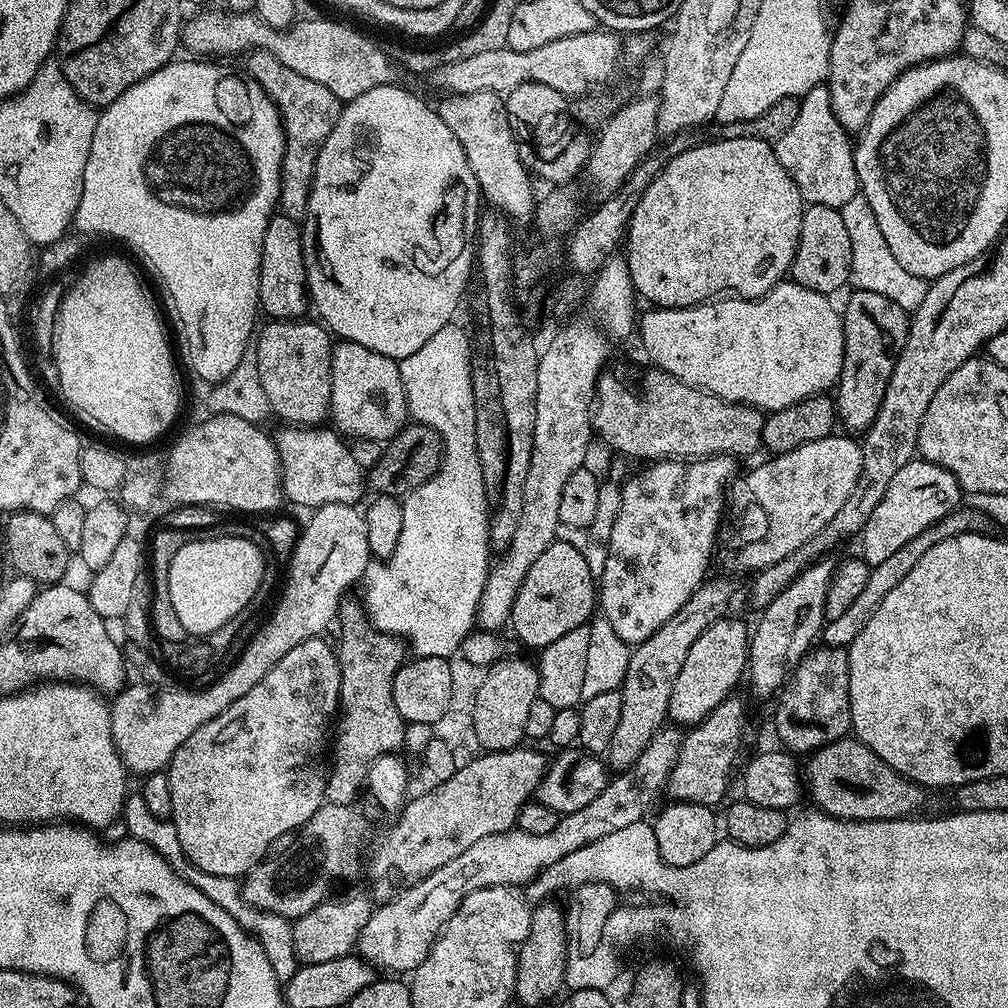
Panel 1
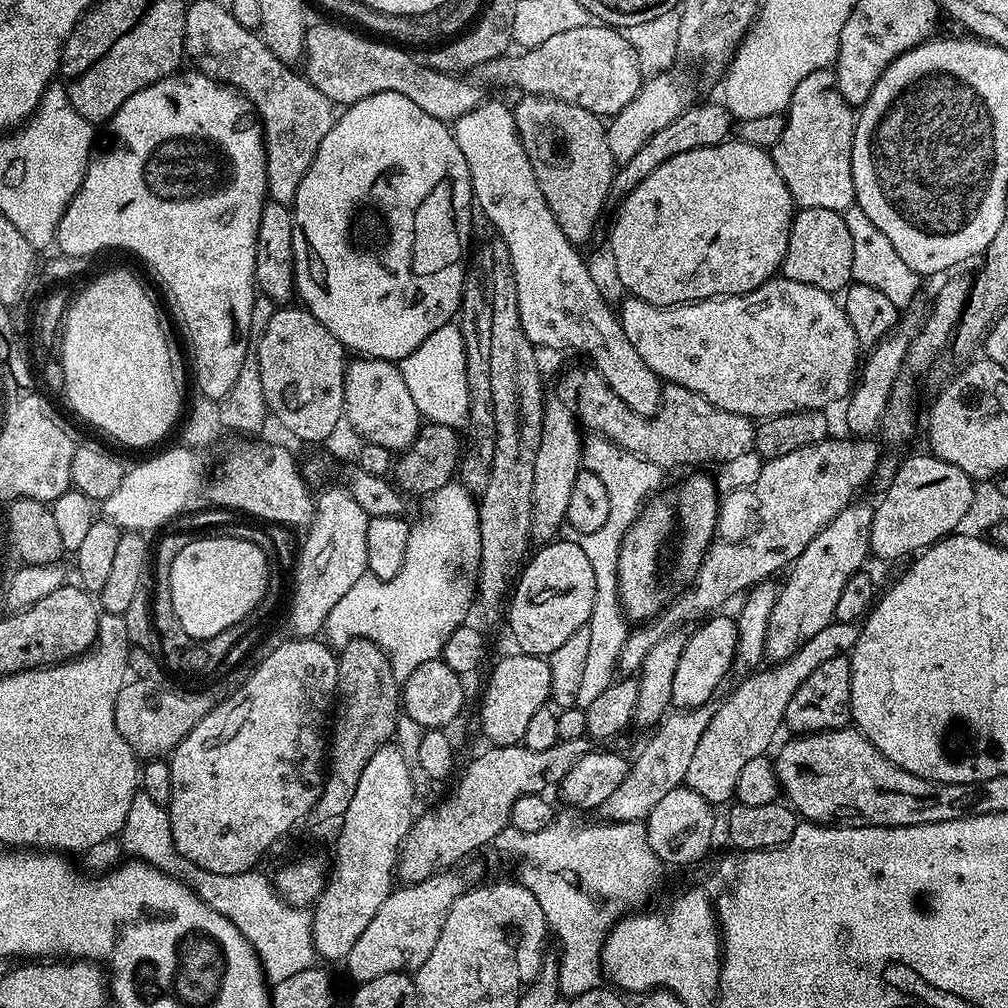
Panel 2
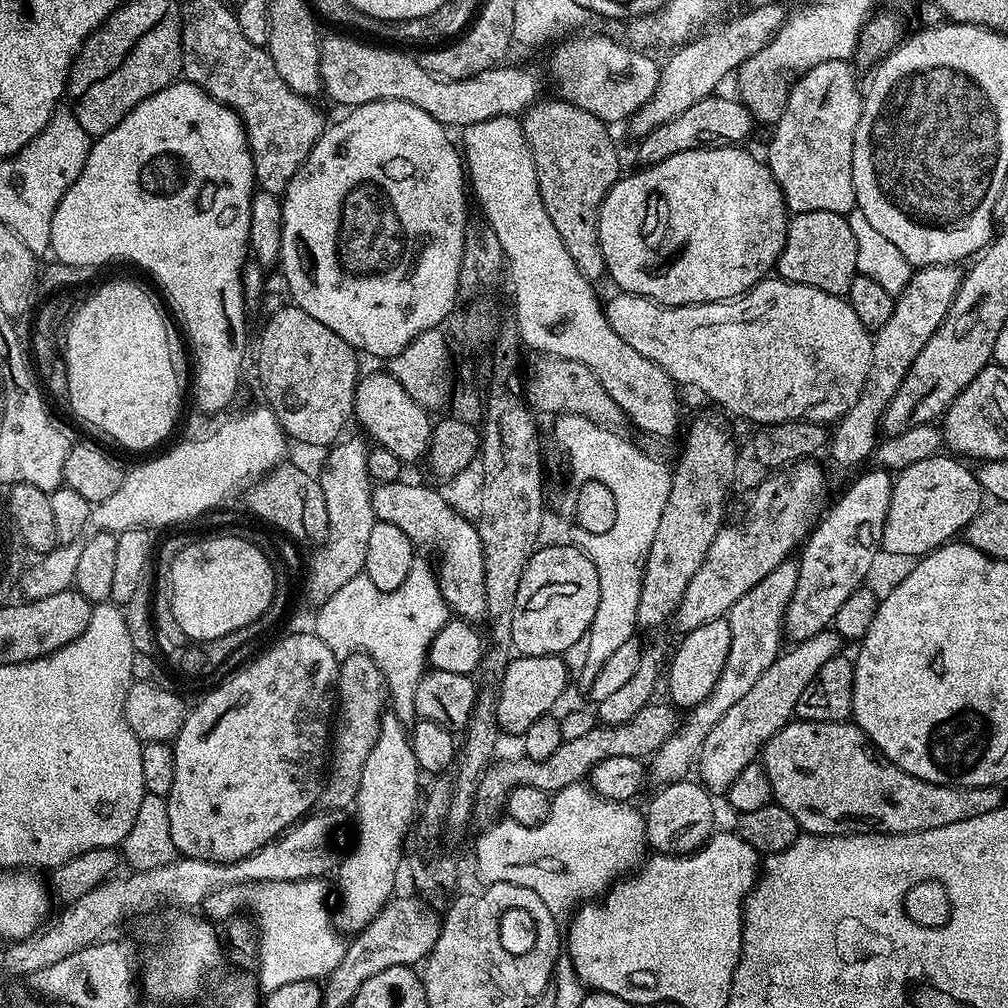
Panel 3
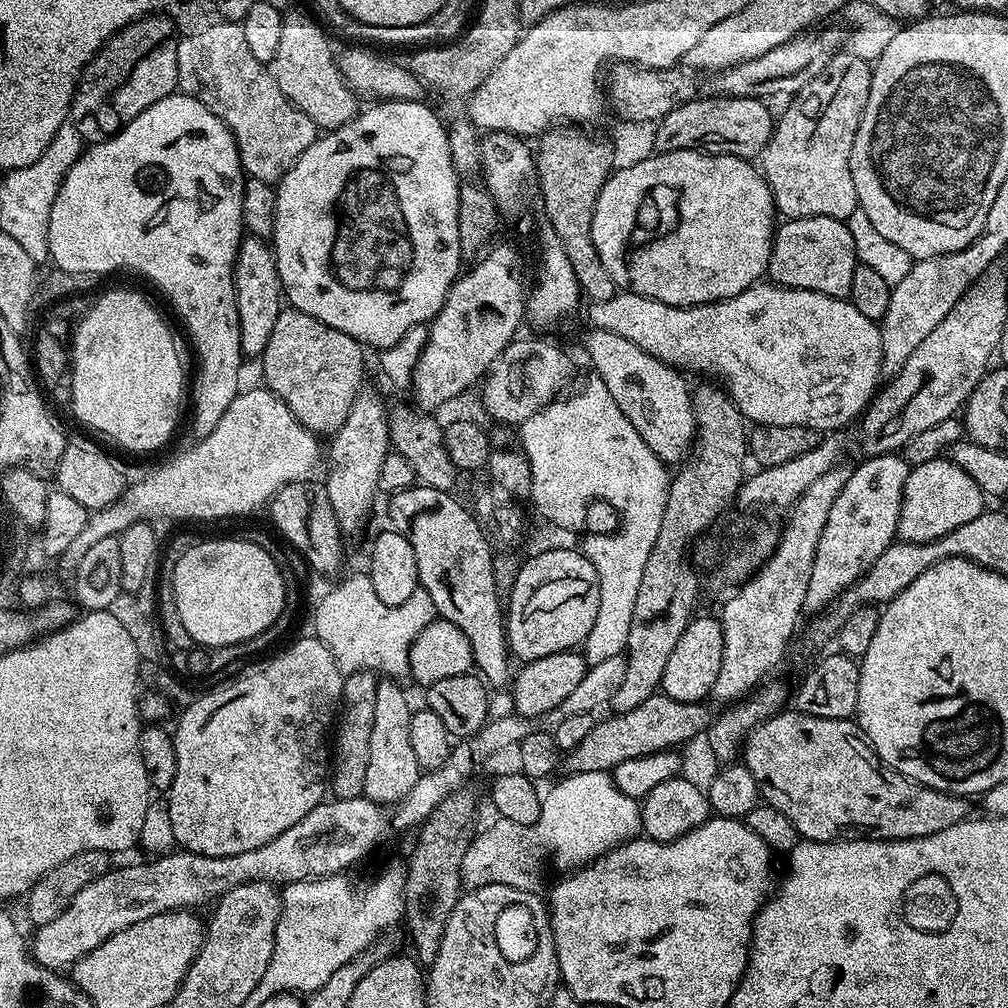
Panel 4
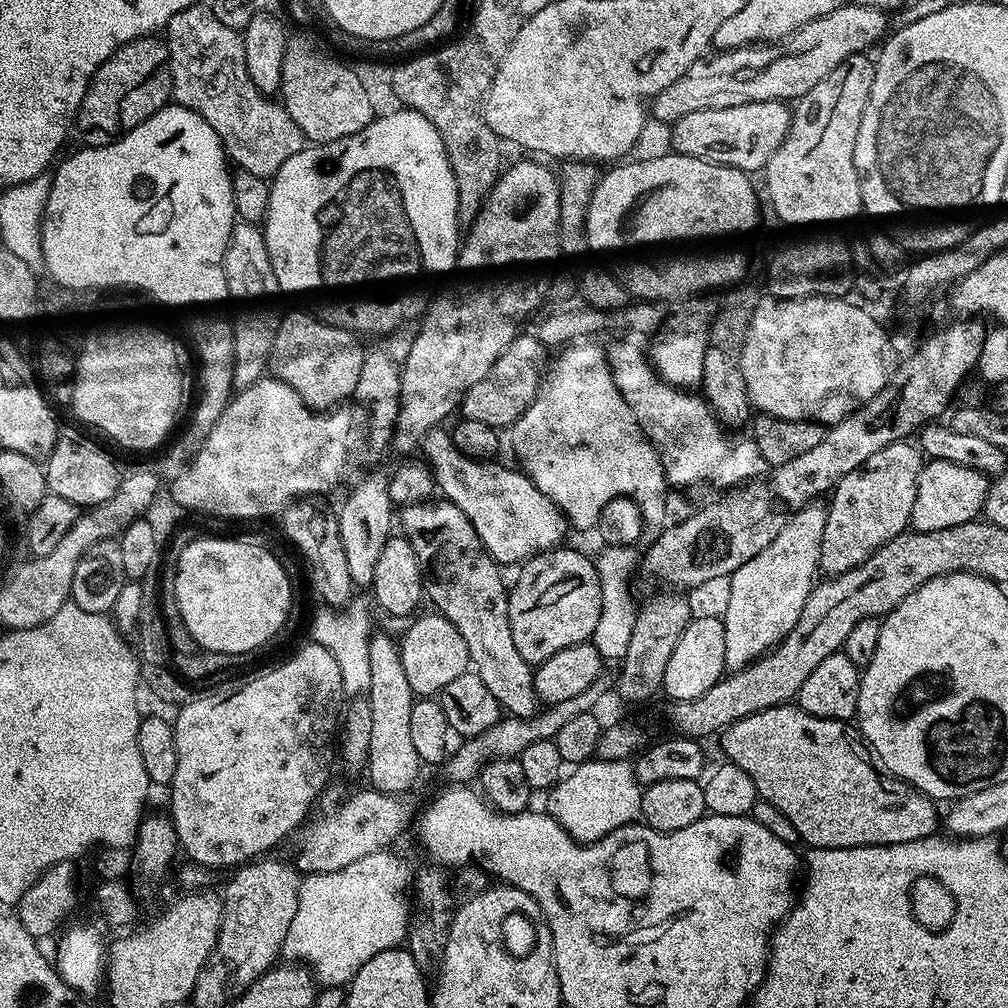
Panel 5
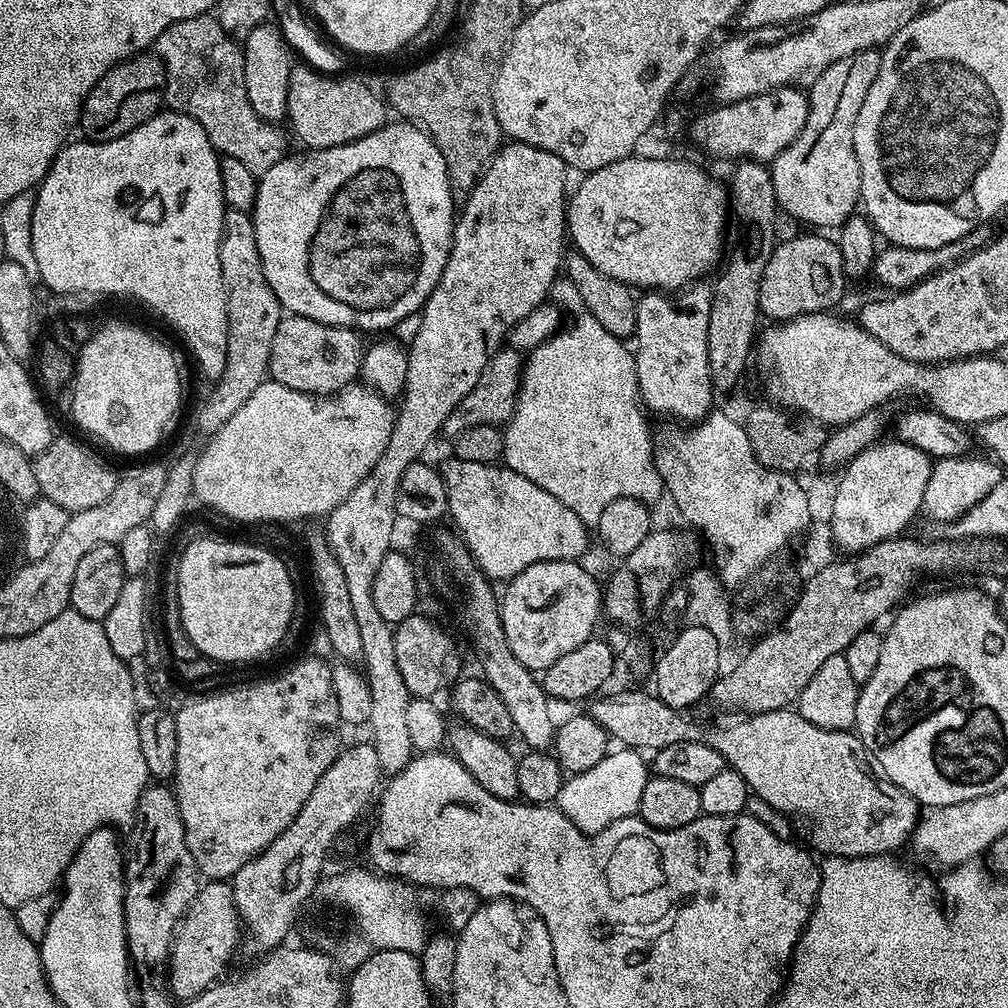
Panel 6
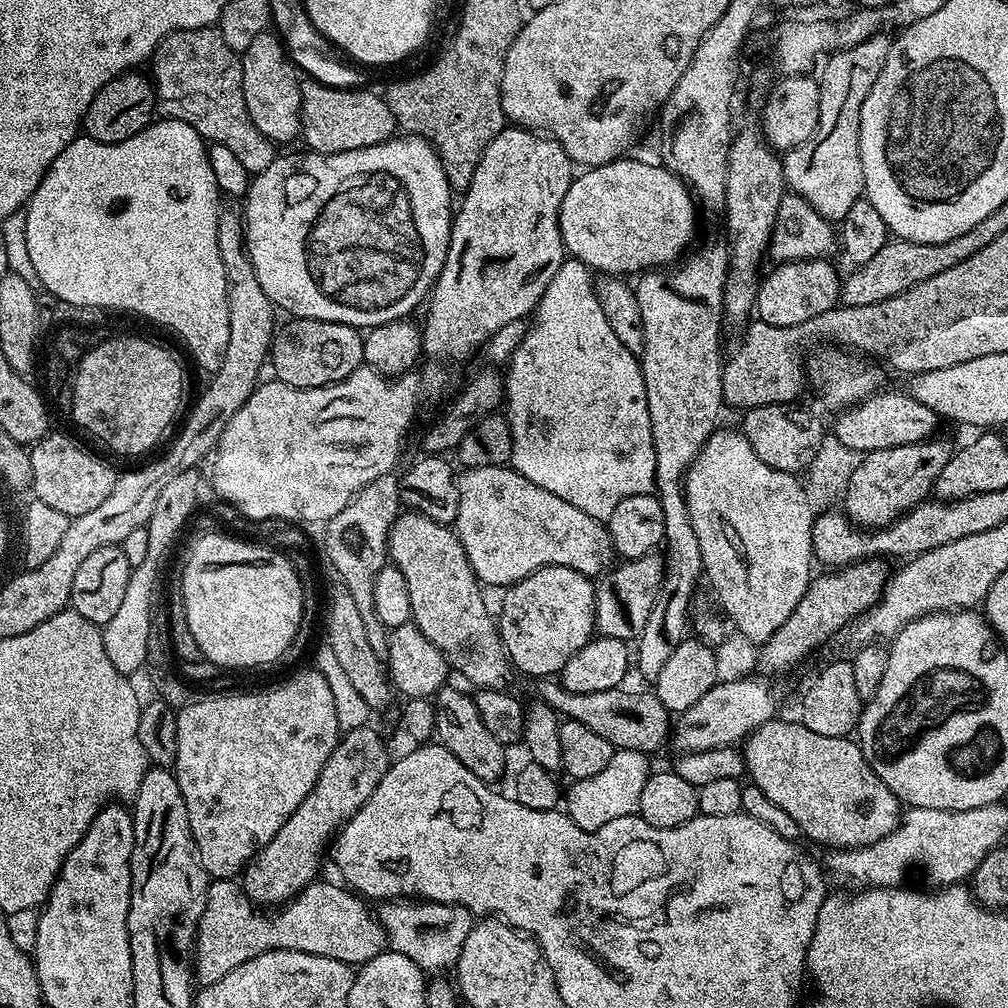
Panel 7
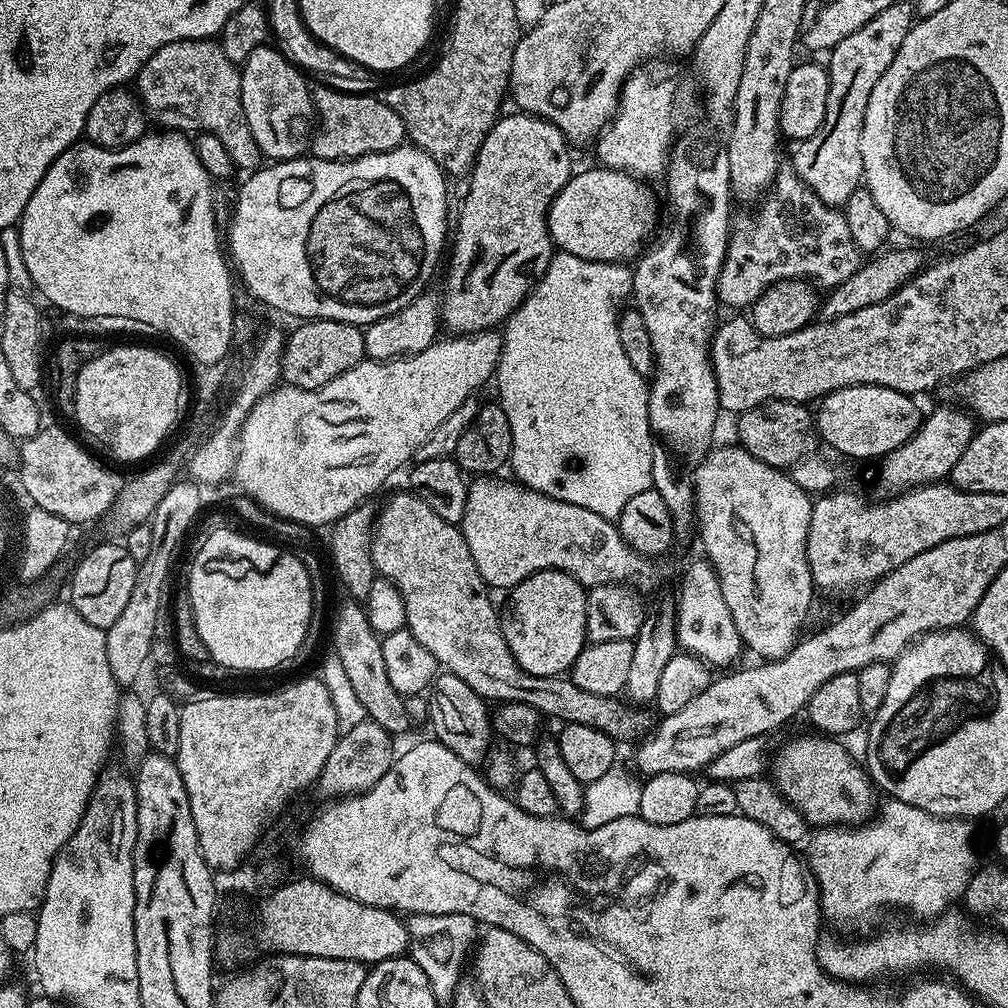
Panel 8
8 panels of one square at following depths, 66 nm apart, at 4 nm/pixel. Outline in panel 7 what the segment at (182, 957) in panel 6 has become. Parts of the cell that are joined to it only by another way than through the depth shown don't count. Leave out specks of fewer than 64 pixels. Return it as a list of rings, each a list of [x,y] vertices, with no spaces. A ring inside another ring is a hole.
[[[235,879],[212,880],[206,910],[196,928],[195,983],[203,986],[218,982],[218,978],[226,978],[230,970],[242,966],[242,962],[250,962],[250,958],[270,950],[318,954],[353,966],[370,962],[370,958],[388,948],[388,935],[384,933],[379,915],[373,909],[371,912],[355,891],[336,884],[317,879],[307,884],[293,900],[279,905],[273,916],[267,916],[264,913],[267,911],[253,904]]]

